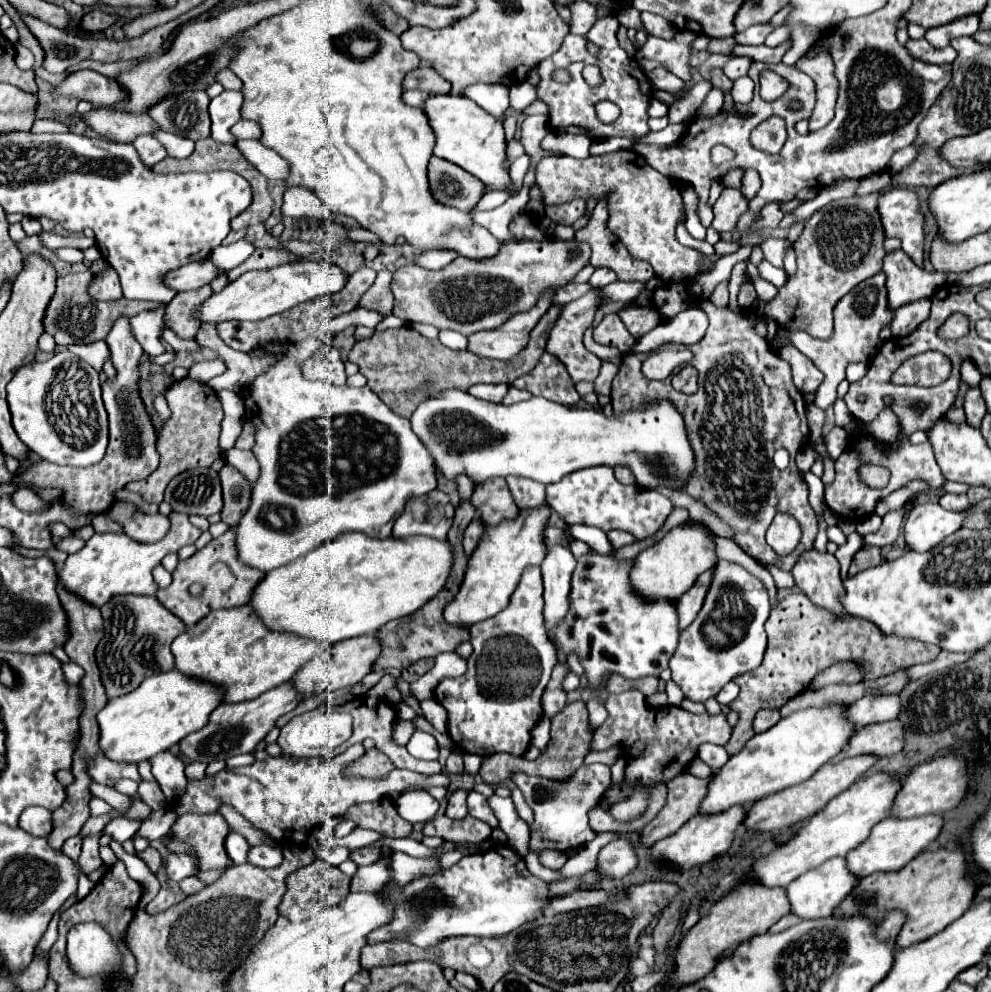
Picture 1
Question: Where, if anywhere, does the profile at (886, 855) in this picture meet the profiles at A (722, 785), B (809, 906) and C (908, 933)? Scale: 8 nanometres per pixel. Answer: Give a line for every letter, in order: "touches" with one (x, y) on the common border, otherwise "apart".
A: apart
B: touches (849, 870)
C: touches (895, 870)

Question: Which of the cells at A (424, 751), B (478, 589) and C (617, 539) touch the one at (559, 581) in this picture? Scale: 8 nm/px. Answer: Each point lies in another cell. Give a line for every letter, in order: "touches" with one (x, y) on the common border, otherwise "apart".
A: apart
B: touches (543, 558)
C: apart

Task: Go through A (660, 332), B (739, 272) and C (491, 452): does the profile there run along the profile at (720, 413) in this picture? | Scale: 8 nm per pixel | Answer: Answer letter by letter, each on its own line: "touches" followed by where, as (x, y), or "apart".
A: touches (701, 338)
B: touches (734, 310)
C: touches (684, 424)

